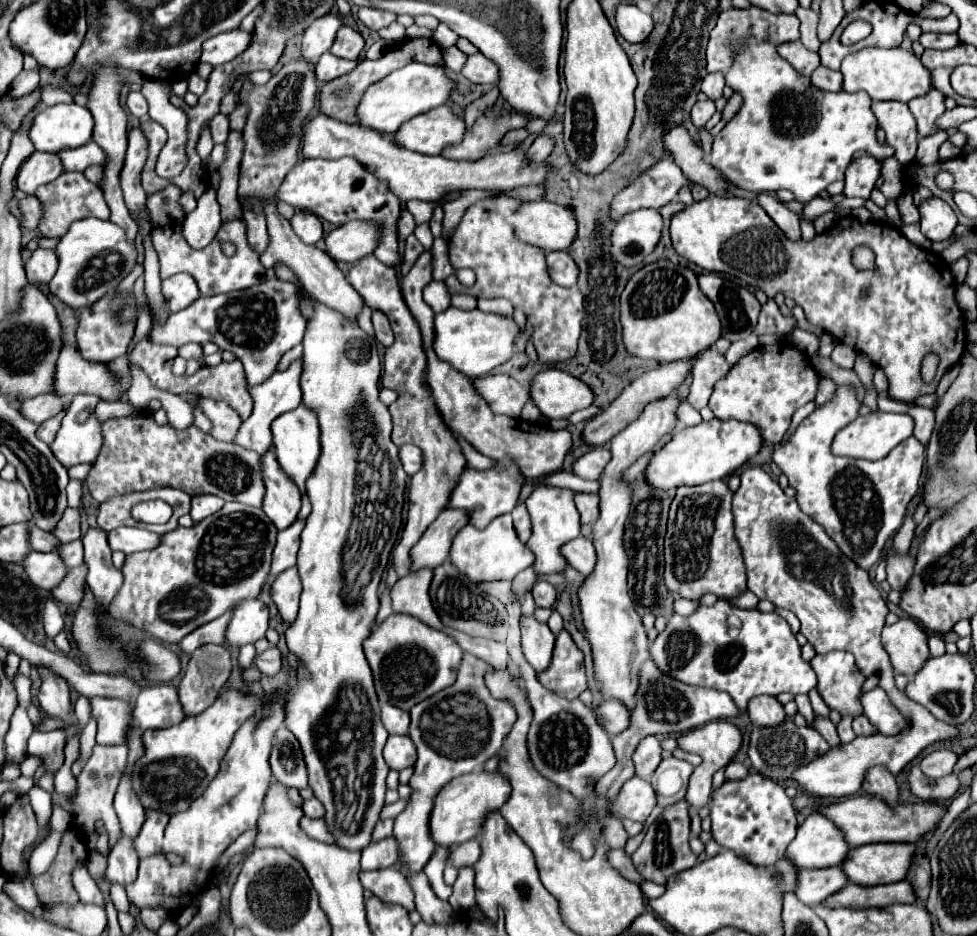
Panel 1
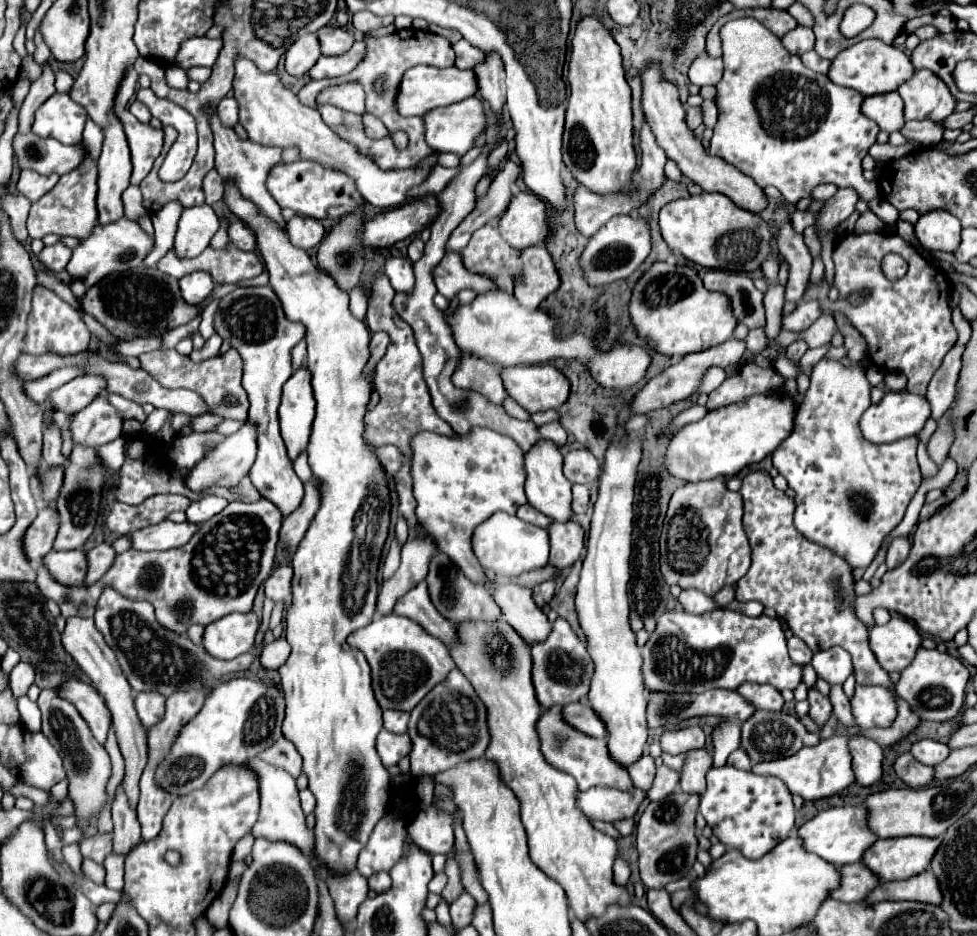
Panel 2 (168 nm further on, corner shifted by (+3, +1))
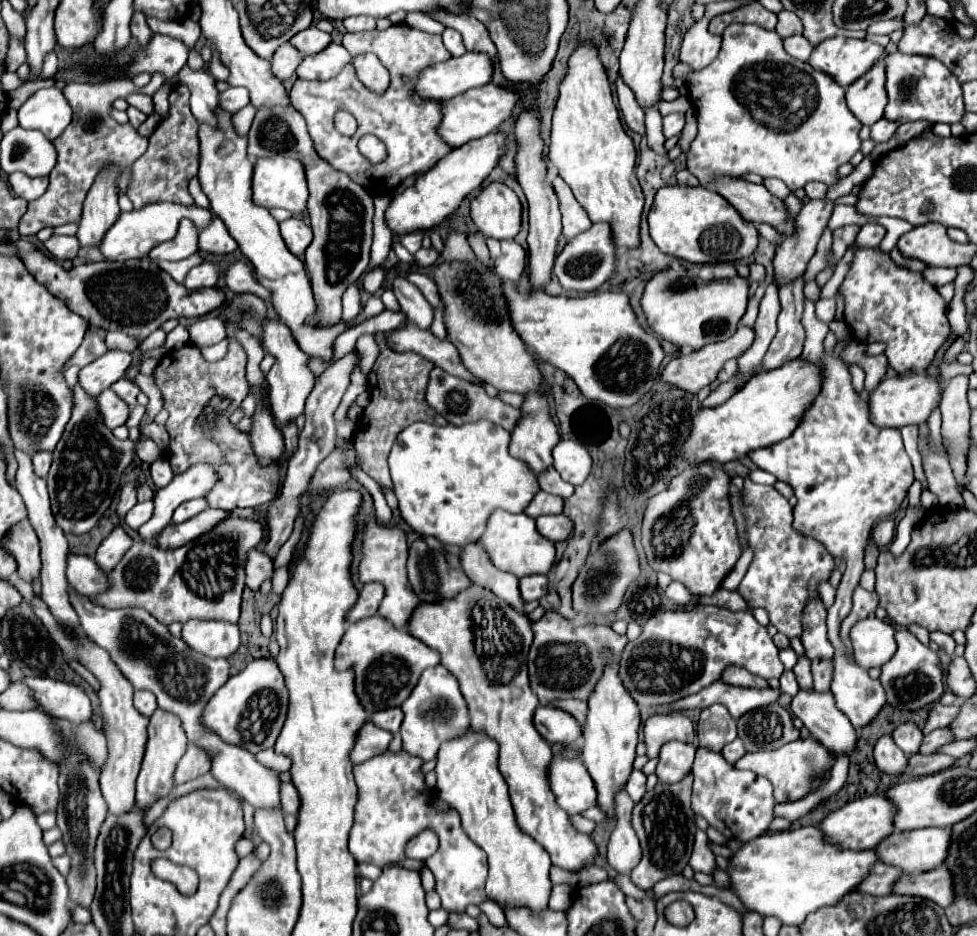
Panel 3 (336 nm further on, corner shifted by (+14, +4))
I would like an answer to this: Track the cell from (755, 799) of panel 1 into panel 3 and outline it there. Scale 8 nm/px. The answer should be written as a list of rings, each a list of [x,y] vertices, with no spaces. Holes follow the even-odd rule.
[[[698,747],[694,759],[694,793],[692,809],[702,815],[712,827],[716,827],[726,837],[736,837],[740,841],[752,841],[766,833],[772,821],[774,809],[774,789],[772,783],[764,777],[758,777],[752,771],[738,771],[718,751]]]

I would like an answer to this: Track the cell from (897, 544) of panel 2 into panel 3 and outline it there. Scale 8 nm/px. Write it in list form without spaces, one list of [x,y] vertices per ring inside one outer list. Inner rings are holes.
[[[892,517],[880,521],[880,523],[876,523],[876,525],[872,527],[872,539],[874,539],[874,543],[876,543],[878,547],[890,545],[892,537],[894,537],[894,519],[892,519]]]

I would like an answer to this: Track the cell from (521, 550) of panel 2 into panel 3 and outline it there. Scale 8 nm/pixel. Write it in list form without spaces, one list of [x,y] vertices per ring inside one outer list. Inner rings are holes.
[[[494,511],[492,517],[488,519],[486,533],[480,537],[482,547],[488,551],[490,559],[500,571],[514,573],[516,577],[526,577],[534,573],[546,575],[552,569],[554,557],[556,557],[556,547],[550,543],[546,537],[542,537],[536,531],[536,521],[524,513],[508,513],[508,511]]]

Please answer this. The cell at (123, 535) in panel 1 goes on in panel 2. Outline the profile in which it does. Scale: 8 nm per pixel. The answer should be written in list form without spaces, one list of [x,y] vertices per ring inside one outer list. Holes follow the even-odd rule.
[[[163,520],[157,526],[147,526],[145,530],[137,530],[137,534],[127,536],[135,550],[153,552],[153,550],[171,550],[187,544],[189,538],[195,534],[195,530],[197,526],[189,522],[175,524],[171,520]]]

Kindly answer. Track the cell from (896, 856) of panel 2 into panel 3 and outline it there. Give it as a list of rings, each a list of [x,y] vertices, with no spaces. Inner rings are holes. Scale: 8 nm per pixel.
[[[952,827],[894,831],[876,847],[876,851],[882,863],[902,867],[906,873],[924,873],[946,861],[950,831]]]

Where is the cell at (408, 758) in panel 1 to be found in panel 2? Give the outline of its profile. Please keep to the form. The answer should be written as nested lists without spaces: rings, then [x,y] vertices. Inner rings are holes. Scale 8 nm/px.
[[[381,730],[377,736],[377,752],[385,768],[397,766],[399,760],[411,752],[411,738],[407,734],[393,734]]]

